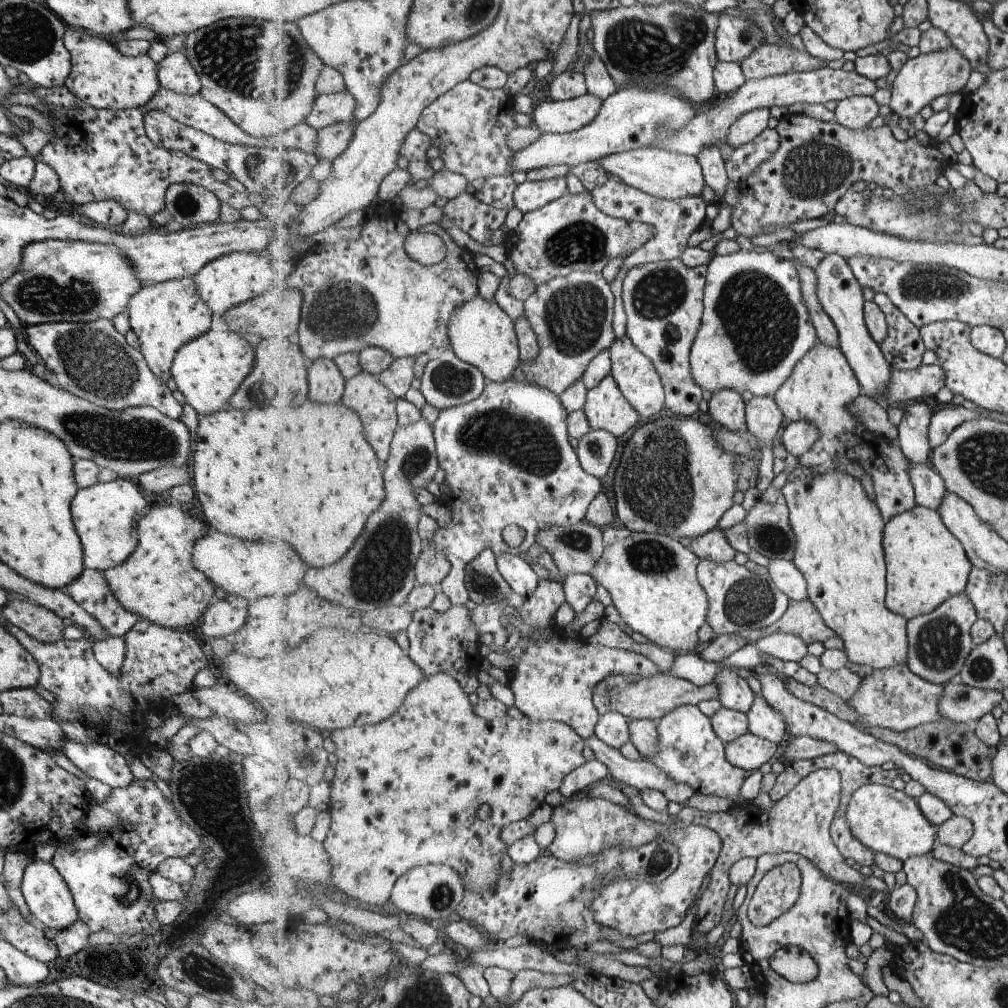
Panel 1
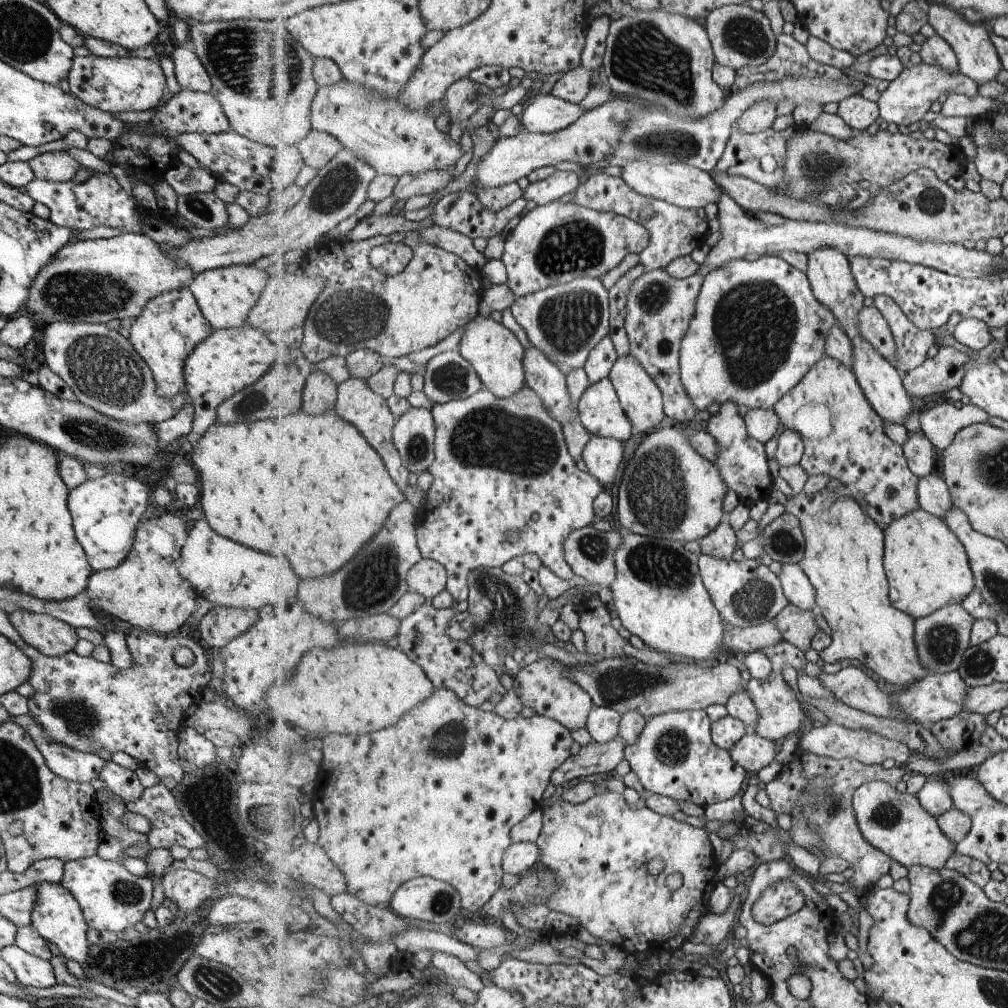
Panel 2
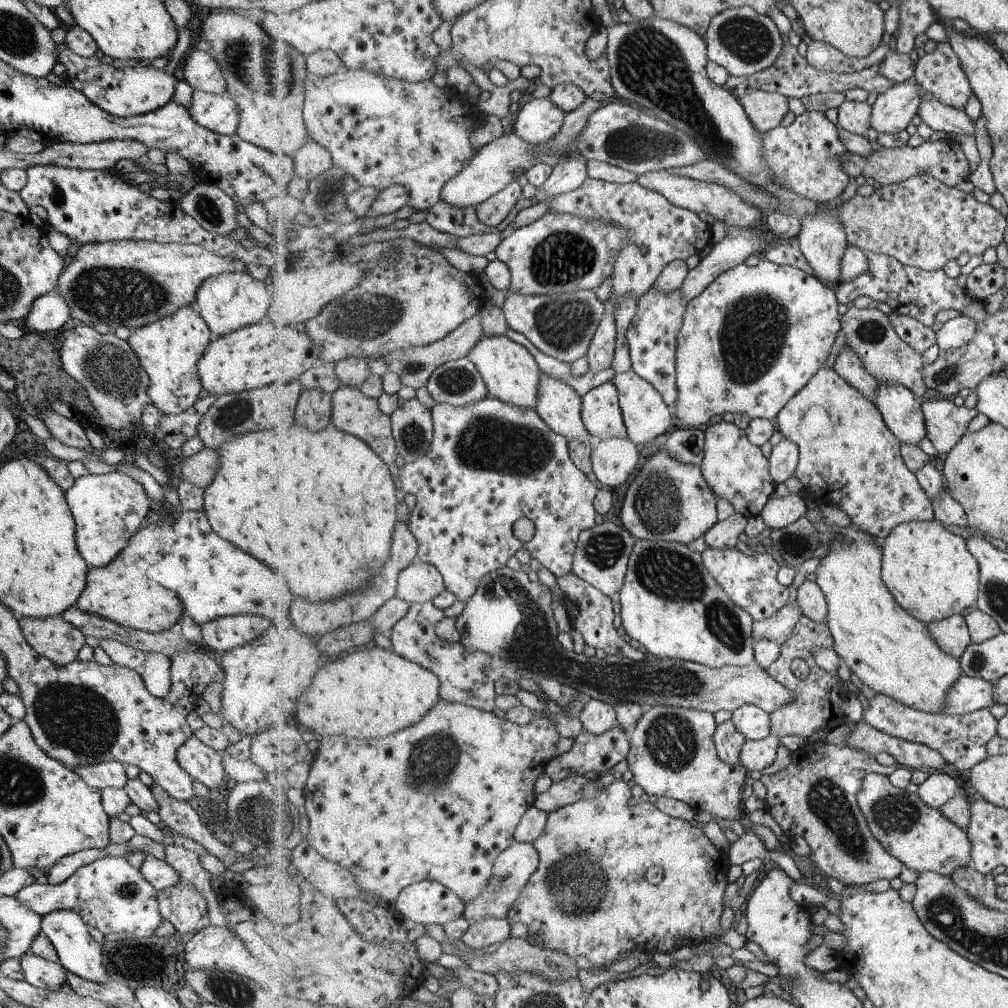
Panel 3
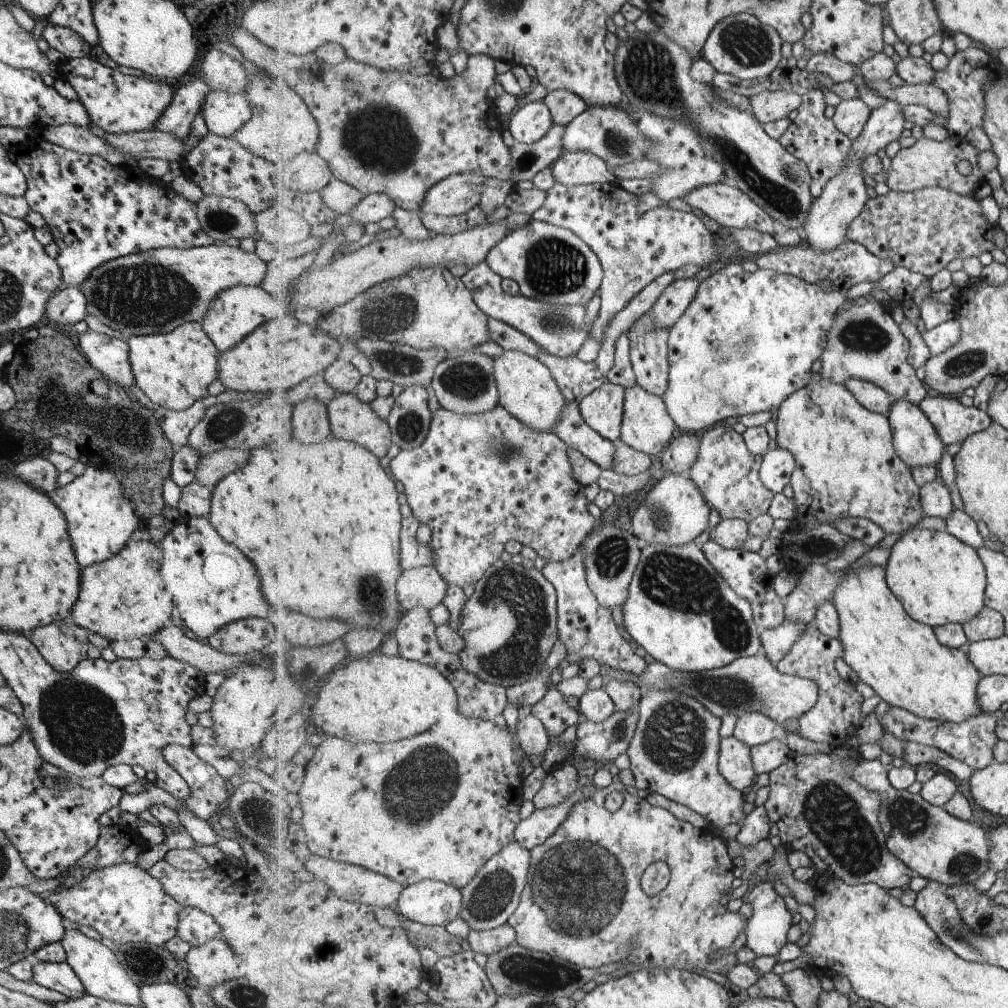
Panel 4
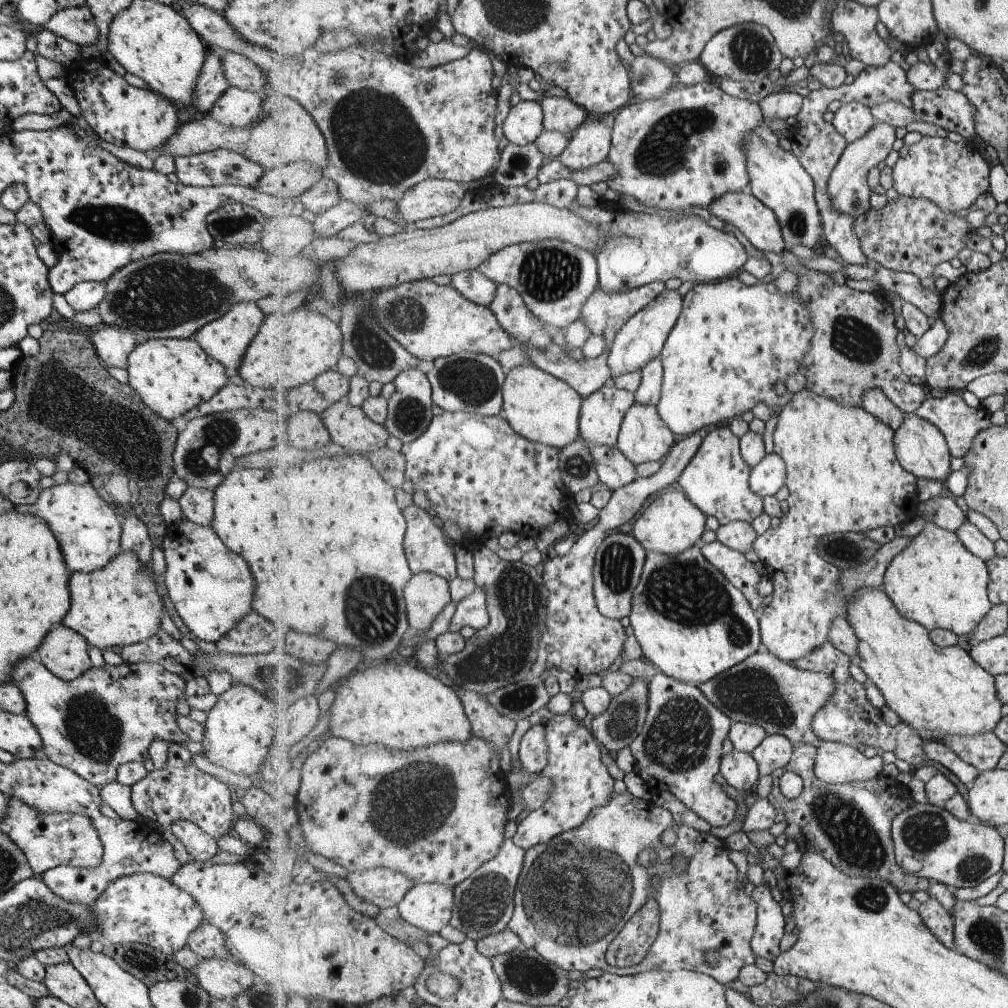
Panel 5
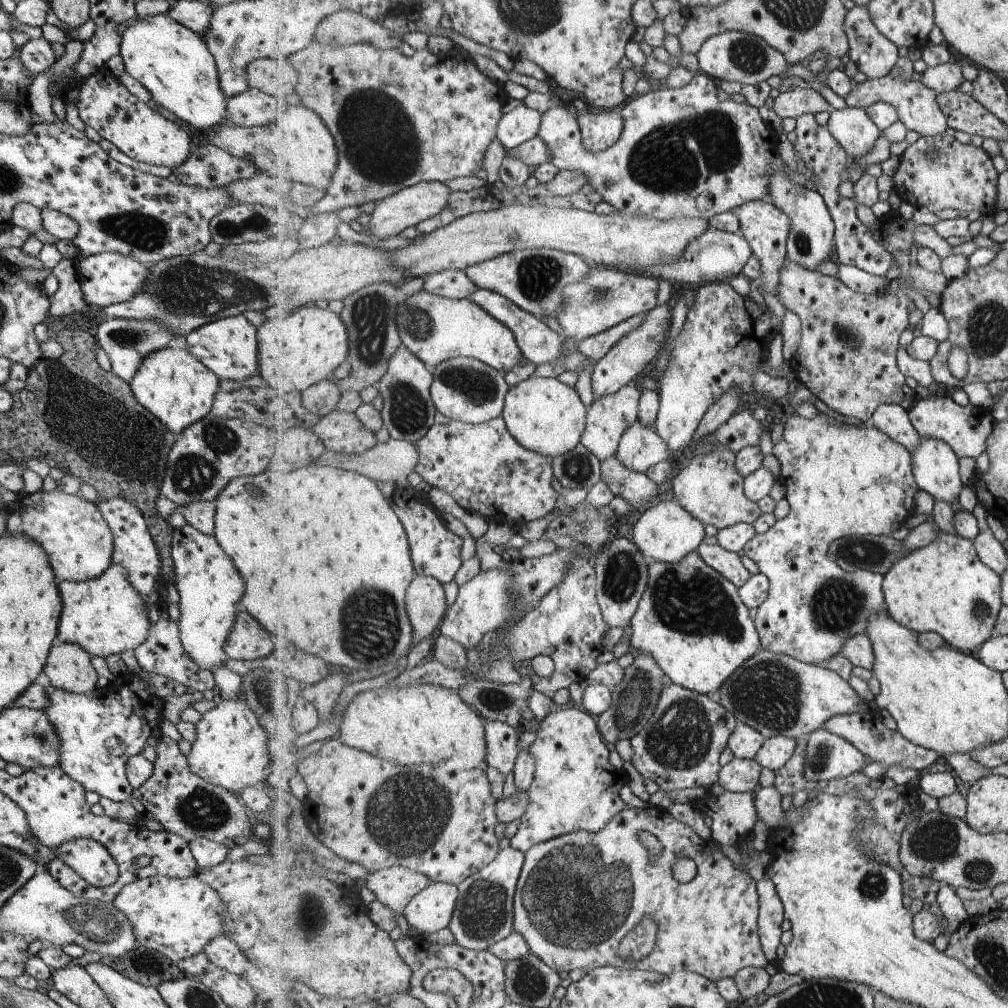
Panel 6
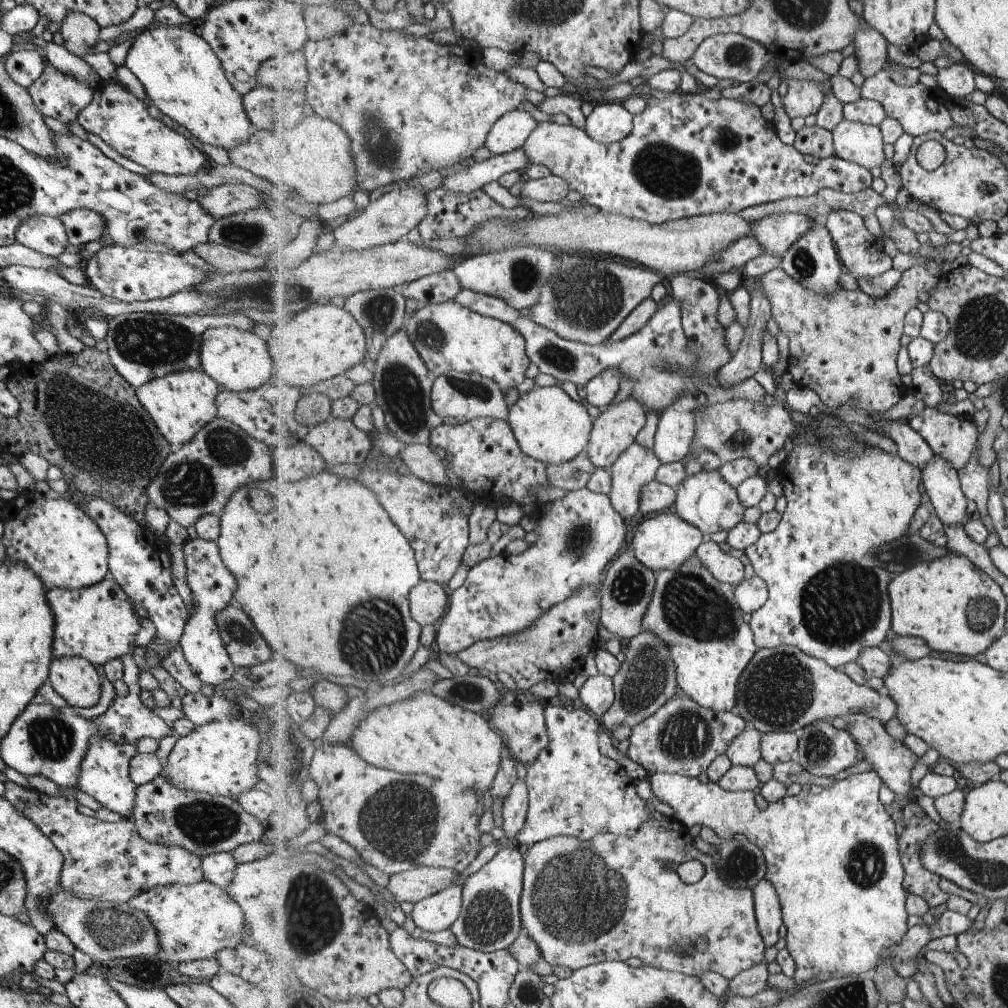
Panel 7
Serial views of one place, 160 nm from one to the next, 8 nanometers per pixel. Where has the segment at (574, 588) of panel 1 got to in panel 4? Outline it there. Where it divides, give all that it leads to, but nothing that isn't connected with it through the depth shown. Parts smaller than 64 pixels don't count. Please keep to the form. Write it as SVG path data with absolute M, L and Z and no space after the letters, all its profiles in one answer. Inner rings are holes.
M497 405L493 410L472 415L459 414L443 407L435 412L430 426L430 434L425 443L413 450L401 450L392 459L389 471L399 482L405 492L410 510L421 524L427 525L432 531L430 546L433 548L434 559L438 571L449 586L457 585L465 588L467 584L477 586L487 571L501 558L501 552L511 541L517 541L530 546L537 552L538 557L549 563L562 563L575 556L585 539L594 530L597 520L589 514L589 502L585 498L585 485L579 482L572 467L568 444L555 432L536 431L529 428L522 420L513 416L503 405Z

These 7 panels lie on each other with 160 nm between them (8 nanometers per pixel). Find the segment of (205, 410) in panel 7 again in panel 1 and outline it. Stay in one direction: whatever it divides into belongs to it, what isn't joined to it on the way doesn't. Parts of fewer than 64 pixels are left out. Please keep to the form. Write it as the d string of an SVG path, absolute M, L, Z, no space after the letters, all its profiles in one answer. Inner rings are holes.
M192 277L141 284L139 290L127 299L125 313L130 330L138 338L138 349L146 365L167 384L170 384L170 364L175 351L188 340L207 332L213 316L211 309L199 298Z

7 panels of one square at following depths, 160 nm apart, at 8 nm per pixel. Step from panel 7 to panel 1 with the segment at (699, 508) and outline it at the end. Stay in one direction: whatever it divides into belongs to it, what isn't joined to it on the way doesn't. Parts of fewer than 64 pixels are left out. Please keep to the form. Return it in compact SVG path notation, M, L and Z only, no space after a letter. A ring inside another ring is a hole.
M723 389L711 394L709 414L717 424L730 431L746 431L748 422L746 406L740 392Z

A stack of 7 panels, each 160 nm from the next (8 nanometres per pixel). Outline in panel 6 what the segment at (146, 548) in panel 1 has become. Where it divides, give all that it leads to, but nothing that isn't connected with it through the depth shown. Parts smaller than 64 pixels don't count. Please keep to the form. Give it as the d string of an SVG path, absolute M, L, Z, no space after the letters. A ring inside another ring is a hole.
M110 564L99 578L83 582L63 581L57 584L57 588L62 608L55 641L77 644L90 658L106 659L134 650L147 638L151 625L144 606L145 599L131 588L127 572L119 564Z

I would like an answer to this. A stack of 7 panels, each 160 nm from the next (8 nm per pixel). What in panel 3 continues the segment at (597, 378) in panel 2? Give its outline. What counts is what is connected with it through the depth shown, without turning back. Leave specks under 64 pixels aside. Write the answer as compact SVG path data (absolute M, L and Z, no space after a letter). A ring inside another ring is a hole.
M589 177L578 190L548 198L547 207L548 211L571 214L584 220L609 221L610 224L622 225L630 230L630 242L618 255L618 262L611 277L614 287L612 298L605 303L606 314L586 354L590 370L600 373L614 366L618 340L614 313L619 298L633 295L639 300L655 286L657 279L671 262L699 255L705 246L709 246L713 232L709 224L703 222L694 211L677 207L665 196L649 191L637 182L621 185Z

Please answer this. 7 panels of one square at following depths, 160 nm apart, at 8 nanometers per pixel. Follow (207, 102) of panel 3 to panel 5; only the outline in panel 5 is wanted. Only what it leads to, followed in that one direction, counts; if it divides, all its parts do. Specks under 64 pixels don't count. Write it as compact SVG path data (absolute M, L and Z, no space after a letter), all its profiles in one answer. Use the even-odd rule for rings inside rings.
M227 87L206 112L217 124L243 128L262 116L260 94Z

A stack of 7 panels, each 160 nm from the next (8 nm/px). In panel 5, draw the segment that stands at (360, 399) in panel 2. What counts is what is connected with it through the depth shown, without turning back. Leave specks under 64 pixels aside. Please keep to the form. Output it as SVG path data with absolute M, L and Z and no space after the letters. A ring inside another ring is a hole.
M347 398L329 404L321 415L330 430L333 442L339 446L344 446L349 452L362 454L377 452L387 446L387 440L391 438L391 433L386 425L377 424L374 420L371 420L363 407L351 404Z

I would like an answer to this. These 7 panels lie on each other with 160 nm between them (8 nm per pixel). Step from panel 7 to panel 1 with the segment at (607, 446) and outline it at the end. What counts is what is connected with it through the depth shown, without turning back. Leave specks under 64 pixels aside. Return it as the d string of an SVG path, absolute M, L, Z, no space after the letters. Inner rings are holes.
M611 374L598 387L588 391L583 410L593 429L605 429L617 438L639 424L639 411L619 388Z

